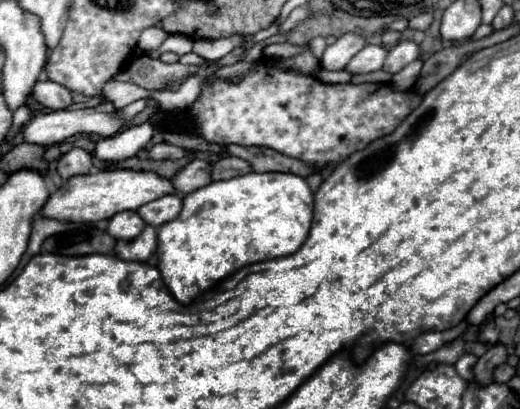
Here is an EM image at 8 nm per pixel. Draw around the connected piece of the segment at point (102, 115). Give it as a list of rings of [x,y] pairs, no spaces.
[[[104,101],[92,109],[80,109],[80,111],[62,109],[62,111],[38,113],[24,125],[22,135],[24,135],[26,143],[36,143],[36,145],[56,145],[72,135],[78,135],[78,133],[96,133],[102,137],[112,137],[122,129],[122,123],[116,119],[114,113],[116,113],[116,107],[110,101]]]

